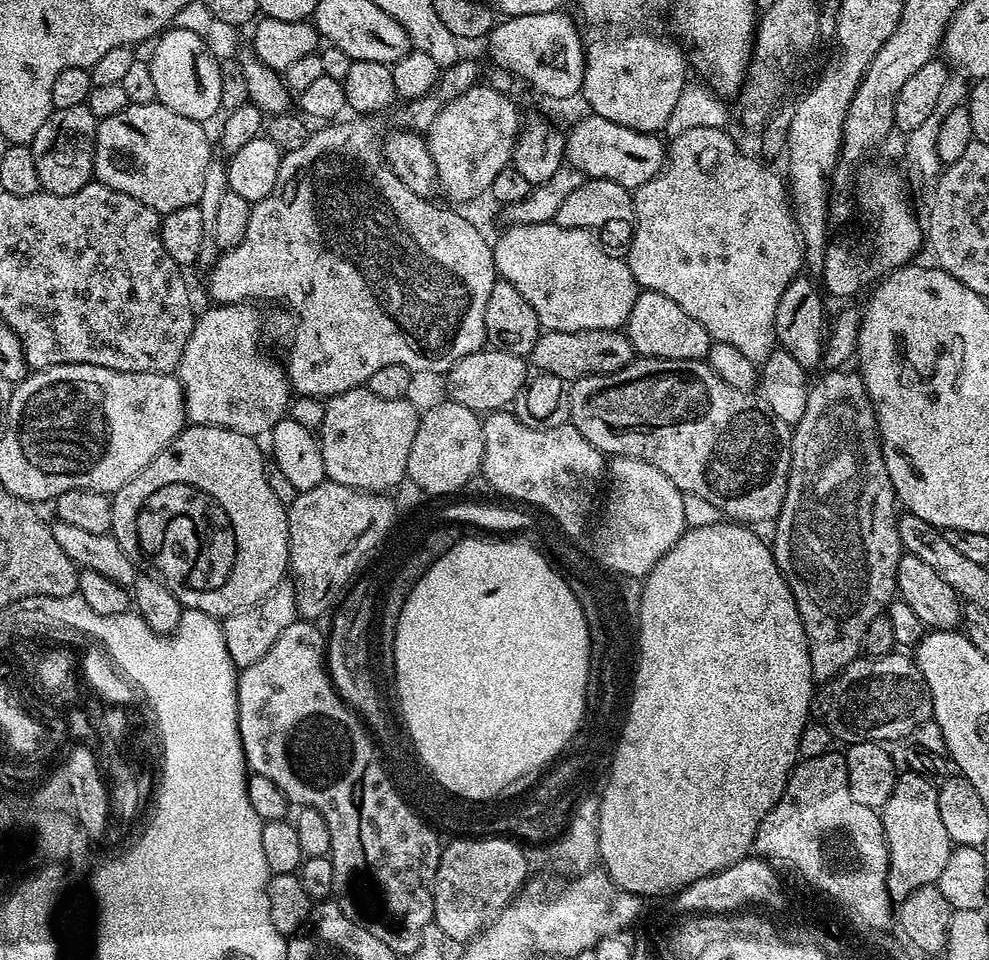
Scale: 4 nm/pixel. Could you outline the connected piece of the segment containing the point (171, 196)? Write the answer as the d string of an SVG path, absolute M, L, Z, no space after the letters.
M159 102L129 104L118 114L96 125L95 179L122 194L130 194L130 198L138 198L138 202L161 214L199 204L202 182L206 182L206 166L210 166L214 159L214 144L208 141L208 132L204 128L207 127L201 121L182 118L182 114L174 114L174 110Z

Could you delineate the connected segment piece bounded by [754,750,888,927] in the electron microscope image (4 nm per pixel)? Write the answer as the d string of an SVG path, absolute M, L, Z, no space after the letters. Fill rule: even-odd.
M830 750L818 758L801 759L792 769L788 777L782 798L762 818L756 831L755 851L773 852L784 860L789 860L800 871L805 885L819 884L828 889L841 900L852 904L856 917L879 927L888 920L888 900L884 893L884 827L880 821L880 812L870 806L862 806L862 802L854 802L854 794L850 794L848 785L848 767L841 753Z

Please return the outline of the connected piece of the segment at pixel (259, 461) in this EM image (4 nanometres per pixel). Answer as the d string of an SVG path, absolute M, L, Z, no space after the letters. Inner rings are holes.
M194 424L185 427L184 431L172 439L169 447L163 448L157 454L160 468L152 468L148 476L140 475L140 480L136 480L136 484L140 484L140 492L157 493L159 489L170 485L168 480L175 480L174 484L177 486L194 488L206 494L206 520L194 525L195 531L204 536L199 543L192 539L185 542L184 548L177 547L176 560L158 568L159 579L171 587L185 609L193 608L217 618L233 616L234 613L243 612L244 609L265 600L277 586L285 583L289 575L288 510L285 504L274 498L274 490L270 490L266 456L264 460L256 444L259 443L253 437L238 434L229 428ZM164 460L174 460L176 464L168 464L164 468ZM199 544L204 550L196 556Z

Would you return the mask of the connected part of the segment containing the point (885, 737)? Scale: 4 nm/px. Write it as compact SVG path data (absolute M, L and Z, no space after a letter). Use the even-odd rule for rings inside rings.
M893 650L884 656L857 658L838 676L823 685L824 693L818 696L819 719L828 727L830 734L837 741L844 740L845 745L861 744L867 740L889 742L900 740L903 736L911 737L918 726L931 721L932 698L928 686L911 655L900 650Z

